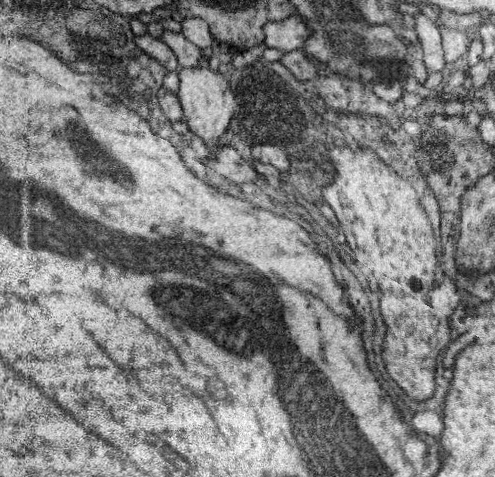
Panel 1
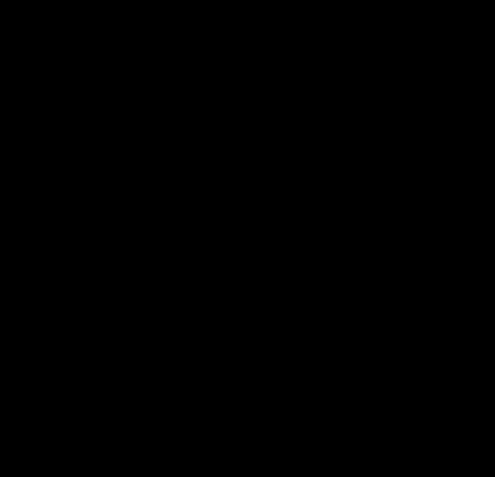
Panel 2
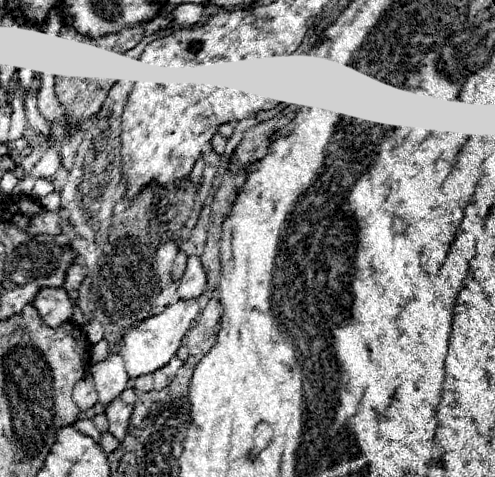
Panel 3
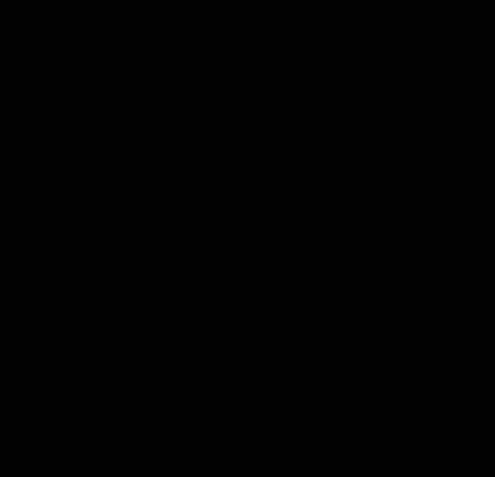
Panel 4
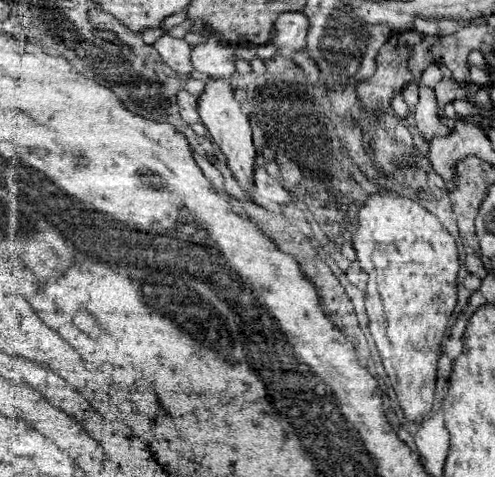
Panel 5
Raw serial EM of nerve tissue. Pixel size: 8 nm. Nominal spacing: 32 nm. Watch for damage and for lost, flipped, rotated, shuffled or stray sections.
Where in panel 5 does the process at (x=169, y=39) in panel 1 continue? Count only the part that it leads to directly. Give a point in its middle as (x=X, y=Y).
(x=213, y=58)

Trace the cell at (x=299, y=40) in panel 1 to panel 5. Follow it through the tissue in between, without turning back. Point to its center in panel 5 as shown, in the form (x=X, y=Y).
(x=291, y=31)

